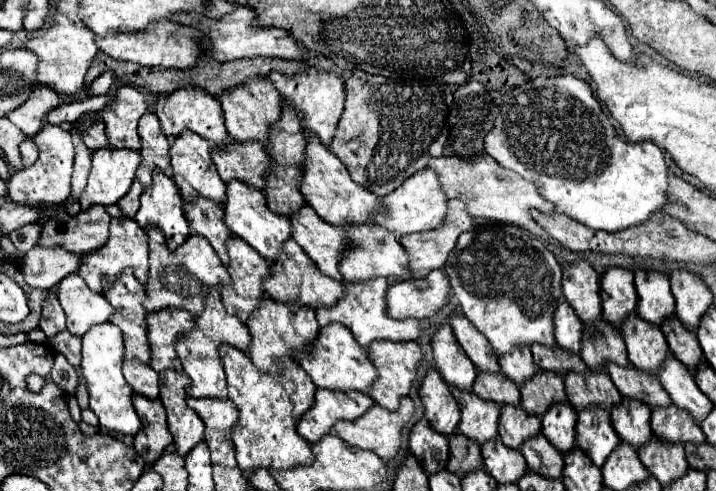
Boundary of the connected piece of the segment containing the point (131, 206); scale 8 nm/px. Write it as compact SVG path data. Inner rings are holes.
M135 180L135 182L133 182L133 186L131 186L131 190L127 192L127 196L123 196L123 200L119 200L119 202L117 202L117 206L121 208L121 212L123 212L125 216L131 216L131 218L135 216L135 212L139 210L139 200L143 190L144 187Z

